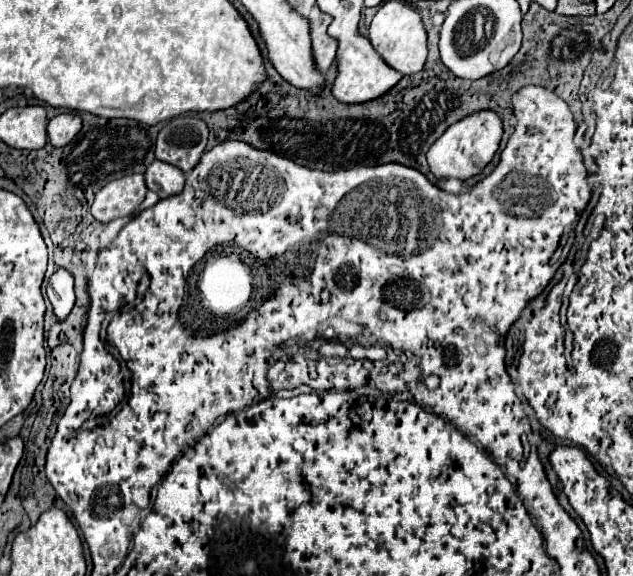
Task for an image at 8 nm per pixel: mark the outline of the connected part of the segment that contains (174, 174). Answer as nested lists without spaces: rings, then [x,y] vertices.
[[[154,159],[148,165],[144,177],[146,177],[148,189],[154,191],[154,193],[158,193],[160,199],[166,199],[170,195],[180,193],[184,189],[184,179],[186,179],[184,173],[178,171],[174,165],[162,163],[158,159]]]

